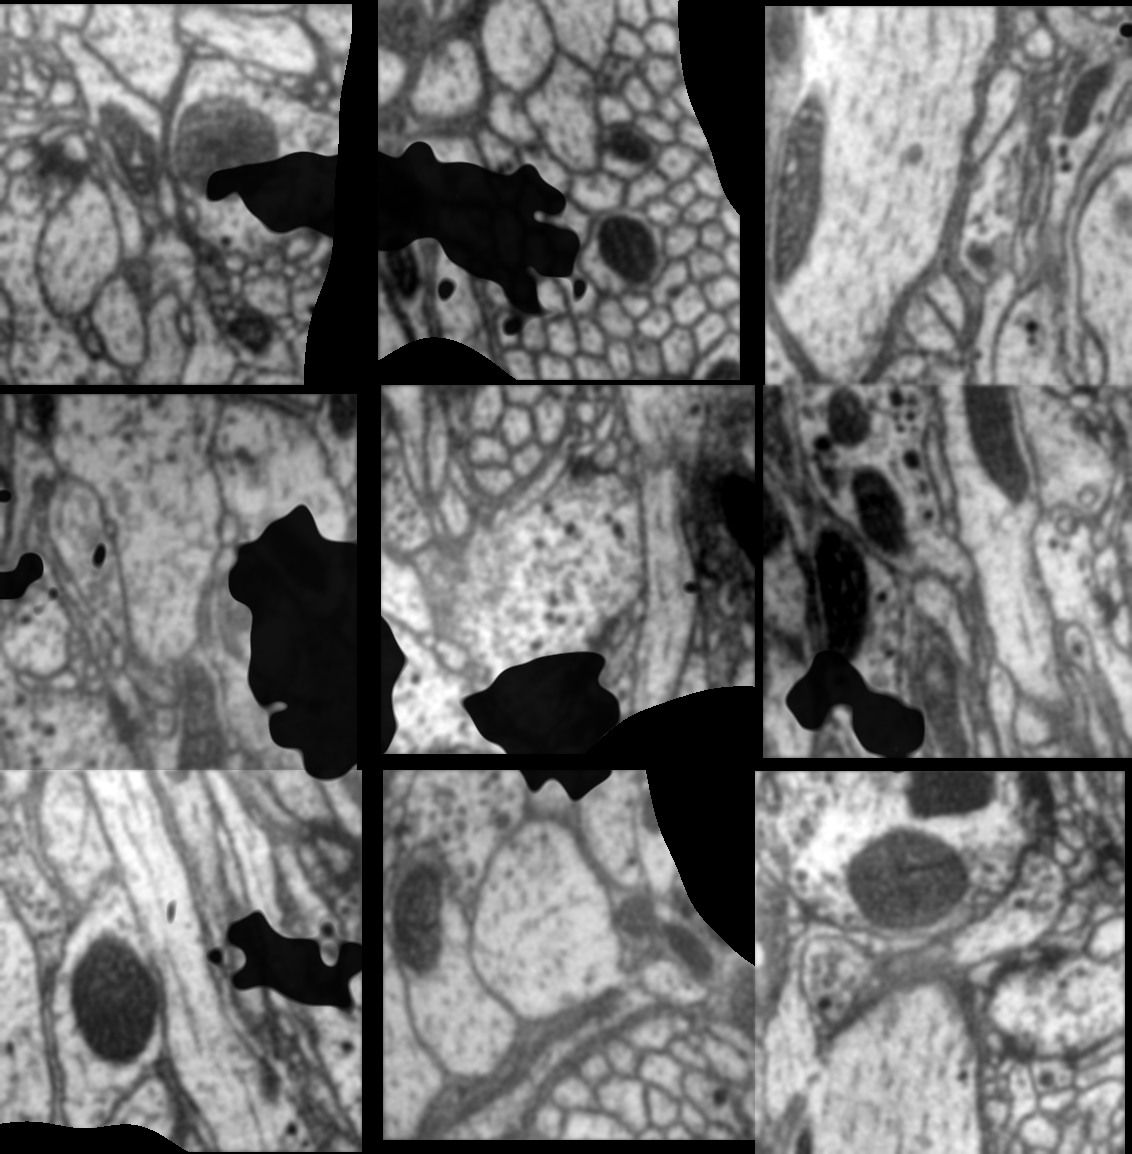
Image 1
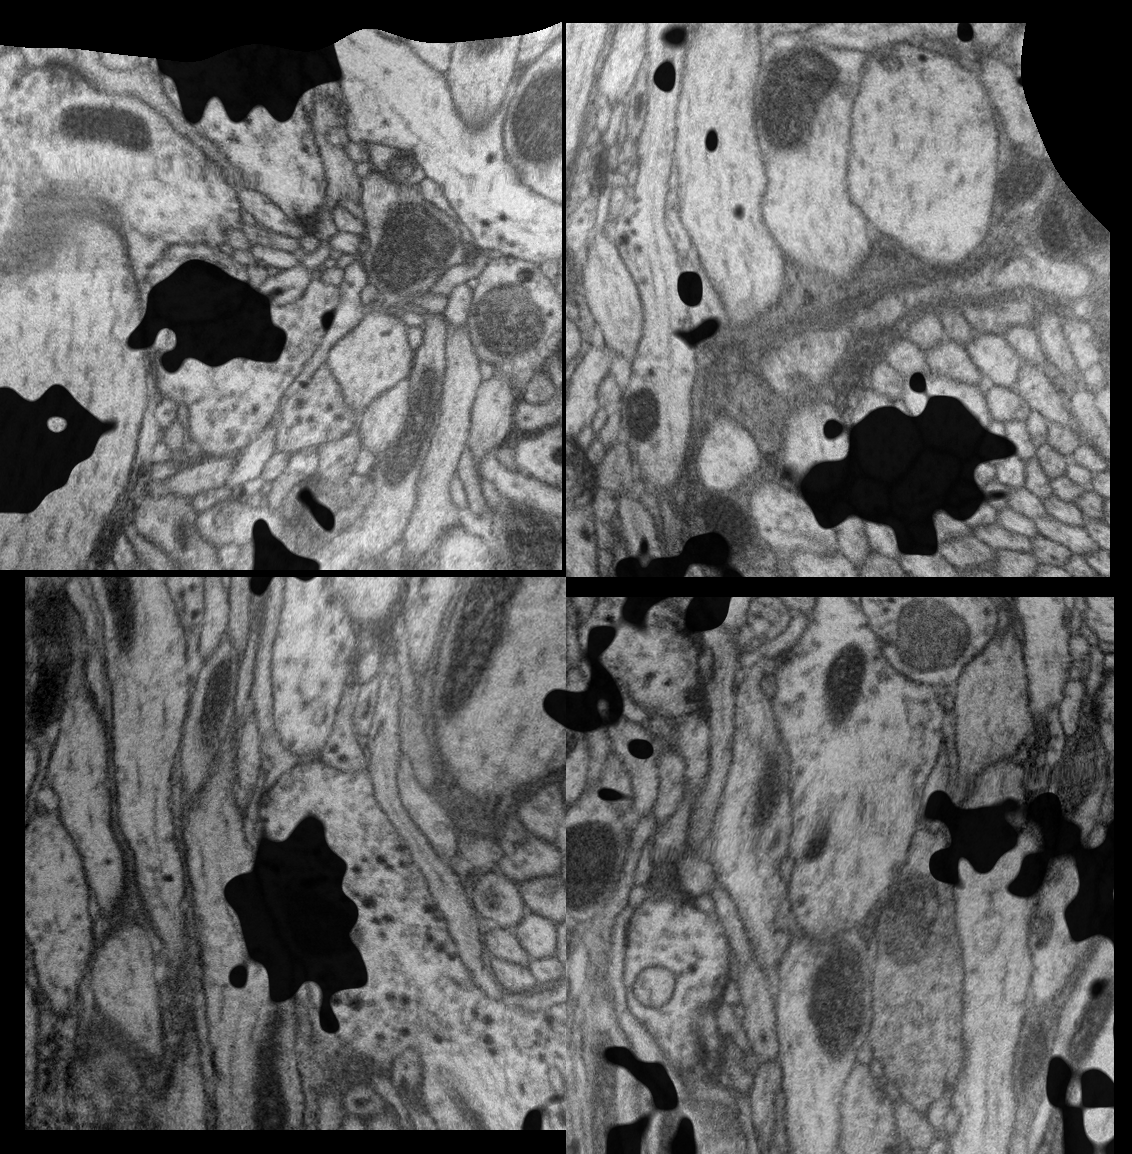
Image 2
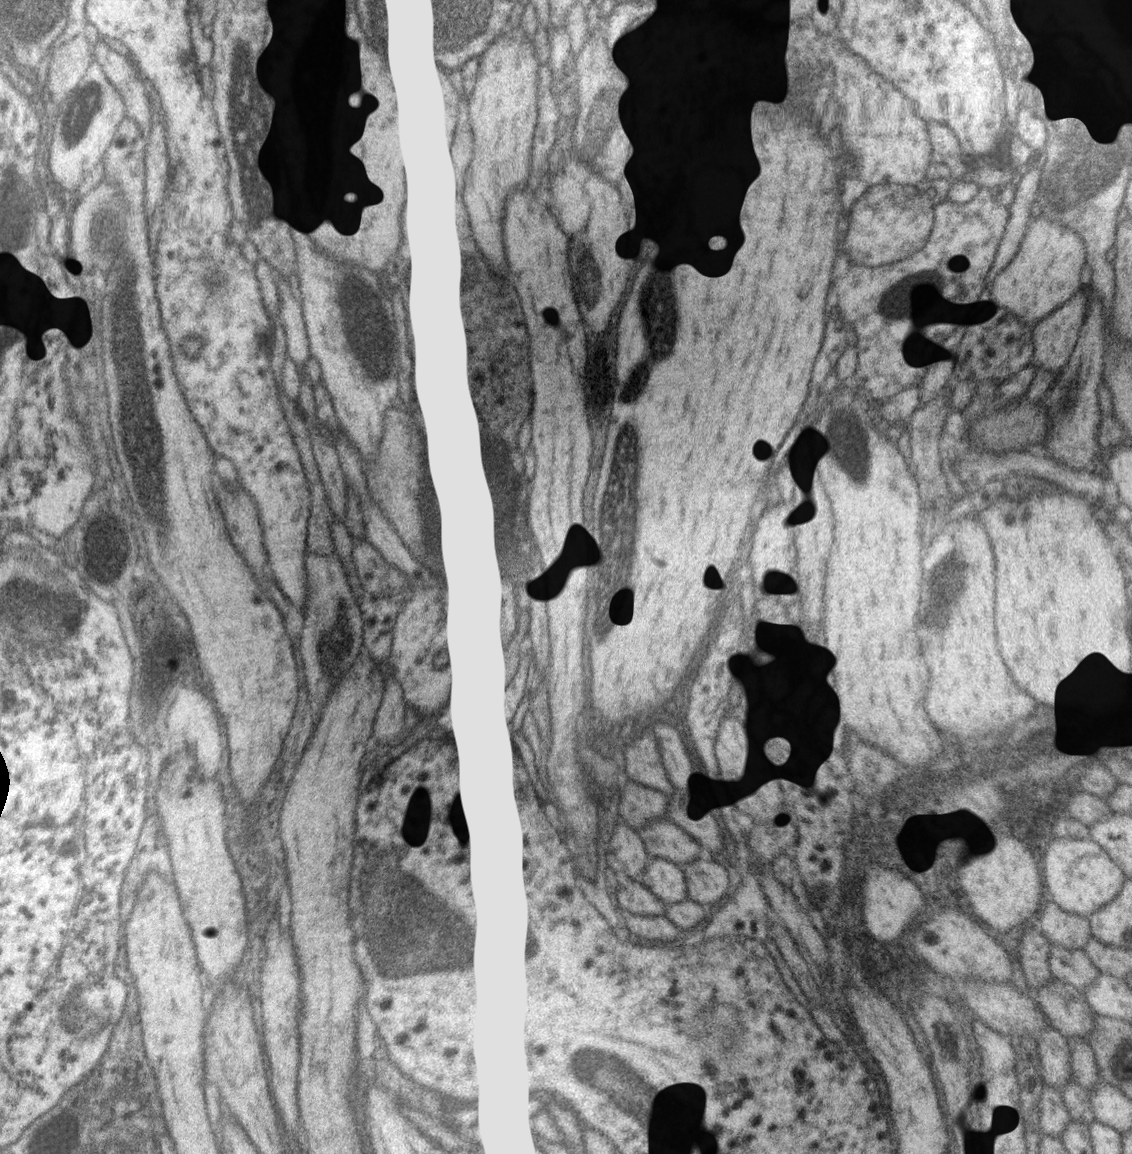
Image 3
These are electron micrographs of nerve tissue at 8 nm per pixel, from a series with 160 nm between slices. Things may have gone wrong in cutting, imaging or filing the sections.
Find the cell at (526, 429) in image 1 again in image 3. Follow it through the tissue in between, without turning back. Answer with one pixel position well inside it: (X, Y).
(665, 879)

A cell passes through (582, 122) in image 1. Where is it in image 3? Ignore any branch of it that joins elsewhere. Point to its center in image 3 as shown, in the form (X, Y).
(1118, 925)

